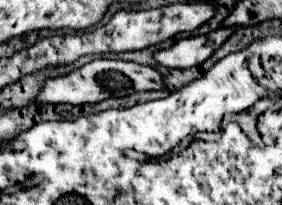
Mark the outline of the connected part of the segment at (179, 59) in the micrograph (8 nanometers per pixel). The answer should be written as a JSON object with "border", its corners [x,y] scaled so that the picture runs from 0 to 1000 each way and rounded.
{"border":[[[770,137],[762,156],[741,156],[727,176],[691,176],[691,185],[656,185],[621,205],[613,224],[564,244],[550,263],[550,293],[585,322],[585,332],[677,332],[720,312],[819,166],[833,156],[826,137]]]}

